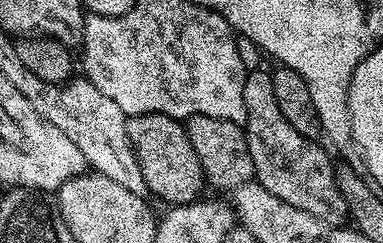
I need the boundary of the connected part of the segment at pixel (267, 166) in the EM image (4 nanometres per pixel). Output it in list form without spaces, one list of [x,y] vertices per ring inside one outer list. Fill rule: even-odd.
[[[262,67],[249,70],[244,79],[244,128],[248,151],[252,151],[255,178],[272,191],[276,199],[284,199],[284,203],[292,203],[292,207],[300,207],[300,211],[308,211],[308,215],[316,215],[316,219],[324,219],[329,225],[342,225],[348,210],[334,178],[336,165],[330,162],[331,154],[326,154],[317,140],[300,135],[300,131],[295,131],[288,119],[284,119],[276,104],[272,72],[264,70]]]

